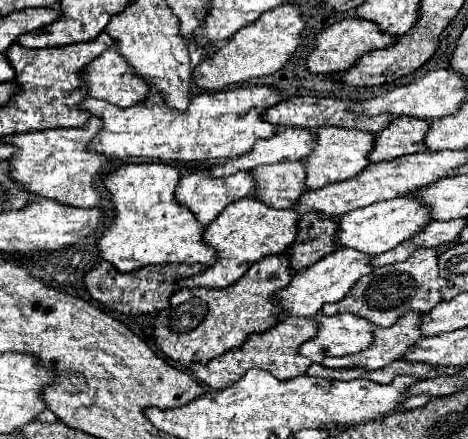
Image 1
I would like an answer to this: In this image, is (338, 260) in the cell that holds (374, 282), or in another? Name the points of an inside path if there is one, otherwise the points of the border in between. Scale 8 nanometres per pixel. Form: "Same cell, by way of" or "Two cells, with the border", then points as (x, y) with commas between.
Two cells, with the border (319, 313), (323, 305), (336, 303), (344, 299), (350, 294), (350, 290), (355, 286), (355, 283), (358, 283), (361, 277), (373, 272), (374, 268)

